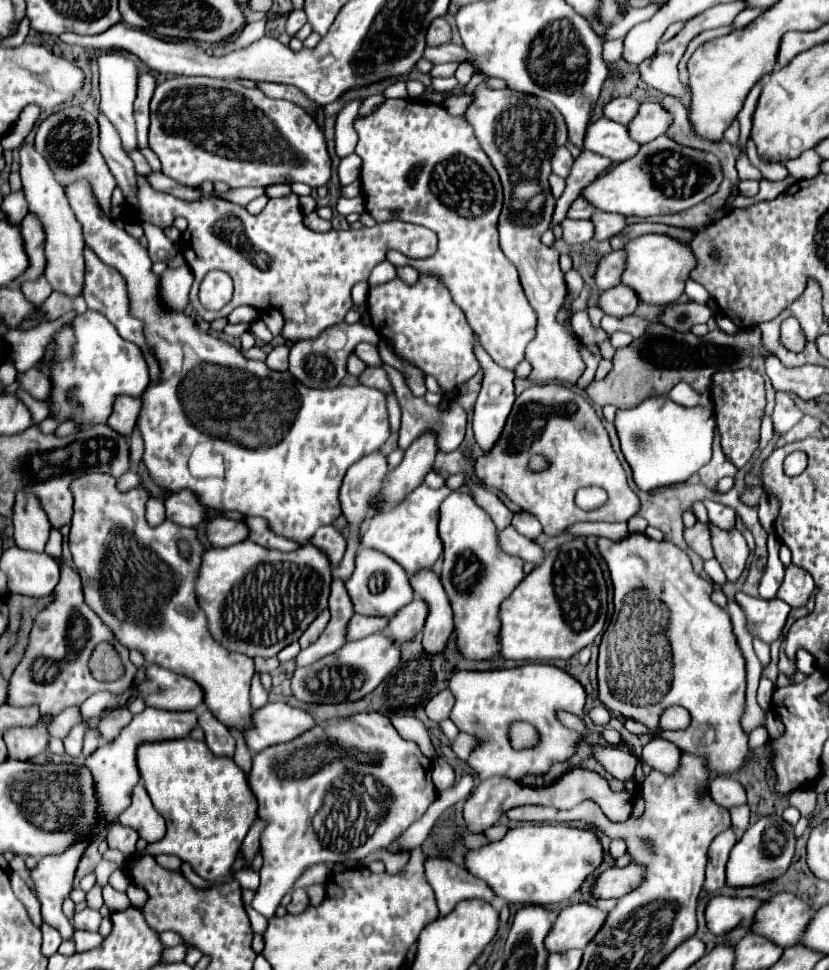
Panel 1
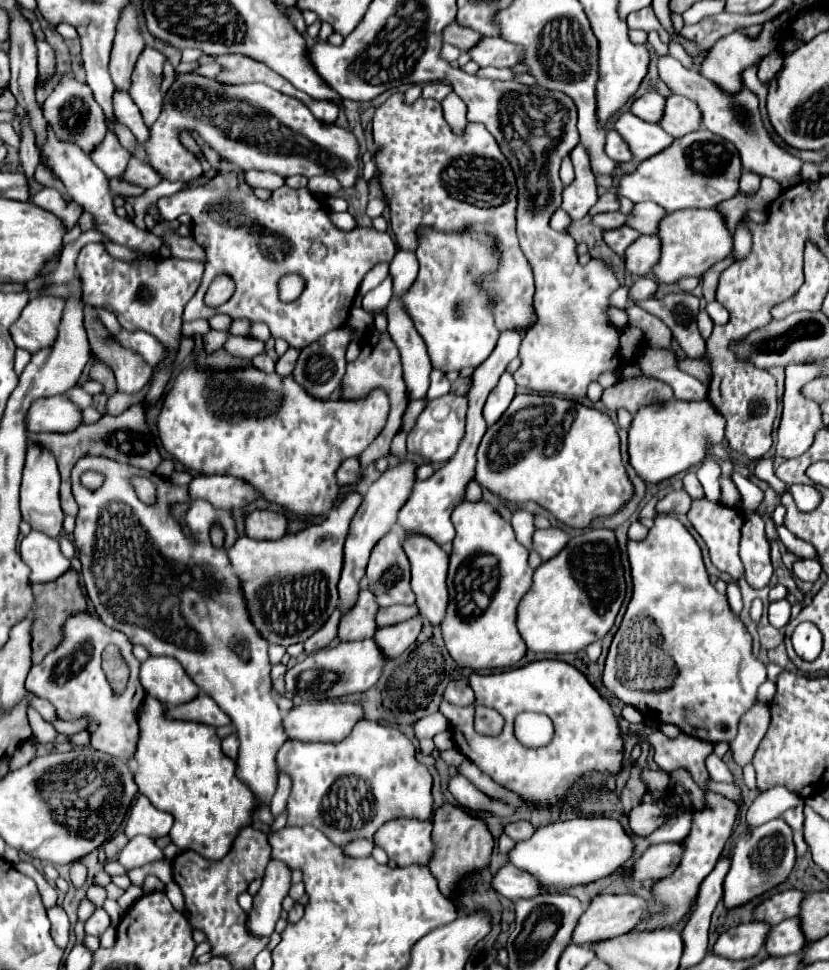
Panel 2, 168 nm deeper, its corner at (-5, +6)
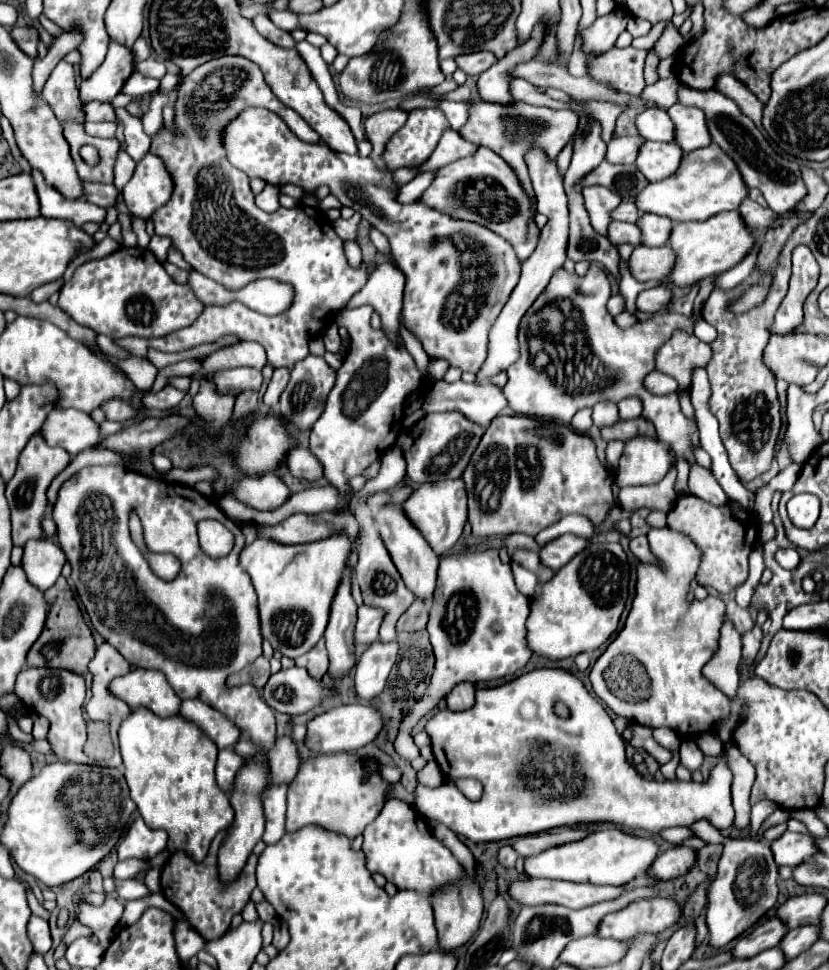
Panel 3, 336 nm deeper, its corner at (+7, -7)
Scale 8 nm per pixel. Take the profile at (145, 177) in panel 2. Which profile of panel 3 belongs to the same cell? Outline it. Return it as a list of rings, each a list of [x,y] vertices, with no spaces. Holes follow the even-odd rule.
[[[82,182],[84,186],[84,200],[108,208],[116,202],[118,198],[118,190],[114,184],[96,184],[96,182]]]

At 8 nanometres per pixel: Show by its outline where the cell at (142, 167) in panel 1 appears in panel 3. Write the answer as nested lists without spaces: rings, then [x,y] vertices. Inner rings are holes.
[[[86,122],[84,124],[86,132],[90,136],[102,136],[102,138],[110,138],[116,134],[116,124],[114,122]]]

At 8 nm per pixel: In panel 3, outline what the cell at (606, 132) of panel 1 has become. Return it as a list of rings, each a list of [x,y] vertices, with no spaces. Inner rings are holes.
[[[646,142],[640,148],[636,166],[638,170],[648,178],[648,182],[658,182],[668,176],[672,176],[680,162],[684,152],[674,142]]]

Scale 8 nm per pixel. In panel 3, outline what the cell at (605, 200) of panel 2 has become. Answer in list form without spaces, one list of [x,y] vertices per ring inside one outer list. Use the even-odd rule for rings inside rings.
[[[622,200],[622,204],[612,212],[614,220],[622,220],[622,222],[636,222],[644,216],[644,210],[640,210],[634,200]]]

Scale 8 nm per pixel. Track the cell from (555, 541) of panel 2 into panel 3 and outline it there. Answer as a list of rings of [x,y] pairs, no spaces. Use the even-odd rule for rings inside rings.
[[[566,534],[560,536],[552,542],[548,542],[542,550],[540,550],[540,558],[542,558],[542,566],[550,566],[552,570],[558,570],[560,566],[568,564],[570,558],[574,558],[576,554],[580,554],[580,550],[584,550],[590,542],[586,538],[574,536],[574,534]]]

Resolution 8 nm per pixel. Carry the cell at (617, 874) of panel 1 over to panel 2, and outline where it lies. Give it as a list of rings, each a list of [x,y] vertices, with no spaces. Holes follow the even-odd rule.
[[[660,843],[652,845],[644,851],[642,857],[638,857],[632,863],[630,877],[634,881],[644,881],[644,879],[662,879],[672,869],[680,863],[682,857],[682,847],[680,843]]]

